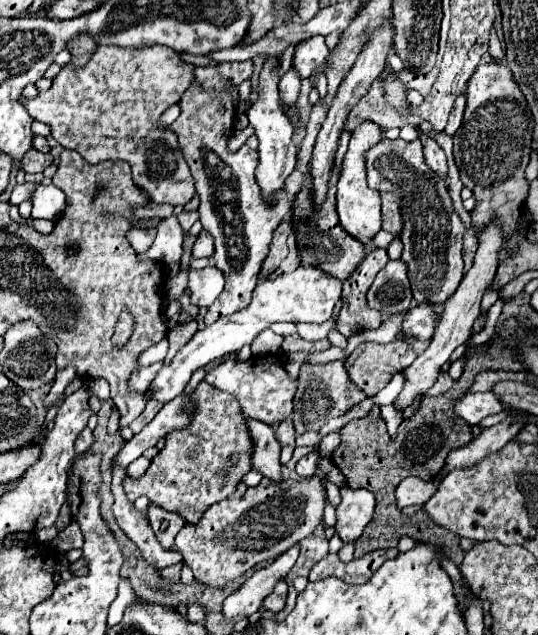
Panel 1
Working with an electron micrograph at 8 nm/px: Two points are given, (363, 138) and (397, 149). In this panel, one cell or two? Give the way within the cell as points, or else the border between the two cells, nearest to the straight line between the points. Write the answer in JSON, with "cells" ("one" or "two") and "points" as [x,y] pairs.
{"cells":"two","points":[[380,193],[369,188],[366,177],[365,154],[382,139]]}

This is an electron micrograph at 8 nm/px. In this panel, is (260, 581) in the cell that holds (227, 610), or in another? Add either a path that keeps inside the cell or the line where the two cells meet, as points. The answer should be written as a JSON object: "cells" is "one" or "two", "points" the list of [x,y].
{"cells":"one","points":[[244,597]]}

